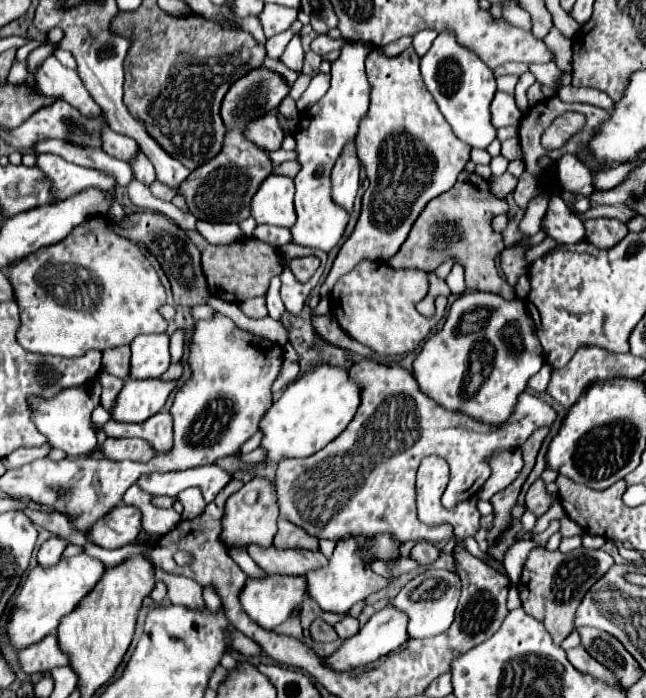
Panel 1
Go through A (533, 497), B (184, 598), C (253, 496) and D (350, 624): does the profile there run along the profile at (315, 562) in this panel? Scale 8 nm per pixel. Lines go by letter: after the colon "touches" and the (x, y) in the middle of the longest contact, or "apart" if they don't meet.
A: apart
B: apart
C: touches (260, 546)
D: apart

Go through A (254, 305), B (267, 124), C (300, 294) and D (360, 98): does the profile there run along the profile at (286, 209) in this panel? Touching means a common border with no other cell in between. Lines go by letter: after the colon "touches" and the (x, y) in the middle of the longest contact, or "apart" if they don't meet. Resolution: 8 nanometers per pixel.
A: apart
B: apart
C: apart
D: touches (293, 203)

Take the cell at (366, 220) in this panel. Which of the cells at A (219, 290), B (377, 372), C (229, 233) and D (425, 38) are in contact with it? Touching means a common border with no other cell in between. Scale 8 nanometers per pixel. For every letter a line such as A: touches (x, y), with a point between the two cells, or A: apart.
A: apart
B: apart
C: apart
D: touches (415, 51)

